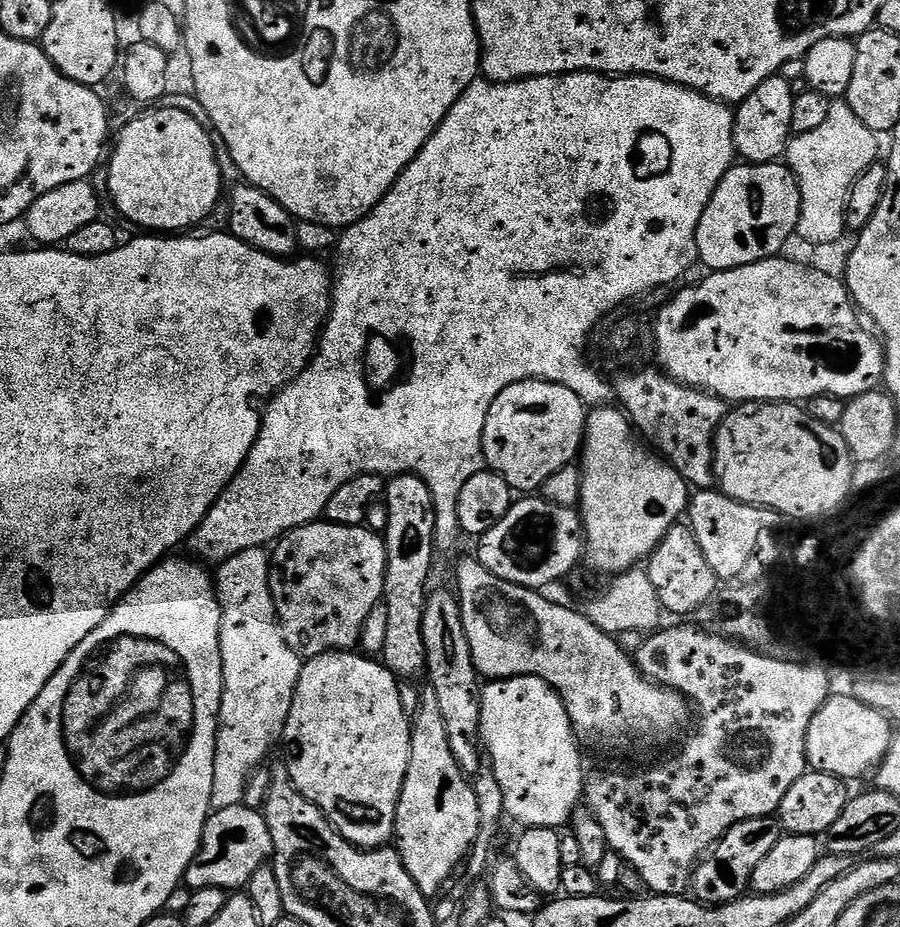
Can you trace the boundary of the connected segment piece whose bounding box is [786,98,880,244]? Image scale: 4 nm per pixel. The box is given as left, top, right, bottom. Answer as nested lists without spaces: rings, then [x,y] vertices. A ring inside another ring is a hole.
[[[836,98],[832,100],[830,111],[826,113],[826,119],[815,128],[810,130],[806,134],[795,134],[792,139],[788,141],[788,151],[786,153],[786,164],[792,169],[793,174],[796,176],[797,184],[800,187],[801,192],[801,214],[798,218],[796,233],[802,235],[807,241],[814,244],[824,242],[834,242],[835,239],[840,239],[846,235],[846,229],[848,223],[846,222],[846,206],[848,205],[848,199],[852,193],[852,187],[854,182],[858,182],[860,175],[866,171],[867,168],[871,168],[873,164],[877,163],[878,157],[876,156],[880,152],[880,144],[878,141],[877,133],[870,130],[870,126],[866,126],[866,122],[862,122],[862,118],[858,118],[858,114],[854,114],[854,110],[850,110],[847,99]]]

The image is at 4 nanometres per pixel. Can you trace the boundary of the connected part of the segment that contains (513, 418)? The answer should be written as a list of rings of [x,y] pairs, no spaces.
[[[523,380],[506,386],[494,398],[490,414],[486,414],[486,430],[482,434],[484,463],[503,476],[517,493],[535,493],[543,489],[554,470],[562,470],[562,466],[581,455],[587,421],[582,398],[566,386],[549,380]]]

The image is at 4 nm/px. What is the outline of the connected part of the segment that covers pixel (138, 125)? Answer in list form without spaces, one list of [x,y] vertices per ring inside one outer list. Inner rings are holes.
[[[160,108],[148,110],[145,116],[132,120],[124,128],[112,165],[108,168],[108,192],[116,203],[116,208],[140,230],[155,230],[160,234],[176,234],[188,230],[199,220],[208,220],[214,206],[222,199],[220,192],[220,164],[216,161],[216,148],[209,129],[199,124],[188,112],[180,108]]]

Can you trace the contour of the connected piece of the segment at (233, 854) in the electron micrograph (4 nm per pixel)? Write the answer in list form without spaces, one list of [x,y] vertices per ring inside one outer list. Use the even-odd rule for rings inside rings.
[[[244,803],[215,809],[204,823],[200,849],[186,870],[184,884],[193,890],[206,886],[225,890],[243,889],[259,868],[265,867],[272,853],[272,839],[263,811],[248,808]]]

